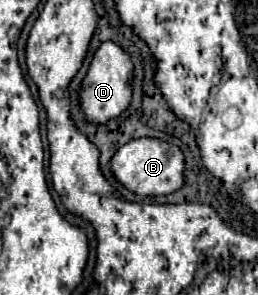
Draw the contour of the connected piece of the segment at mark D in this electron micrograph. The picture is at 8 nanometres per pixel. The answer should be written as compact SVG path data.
M112 41L102 43L96 49L94 59L88 65L86 77L82 79L80 107L84 111L86 121L90 121L94 125L102 125L102 123L108 123L110 119L116 119L132 101L132 89L128 83L130 77L132 77L132 61L130 61L128 53Z

